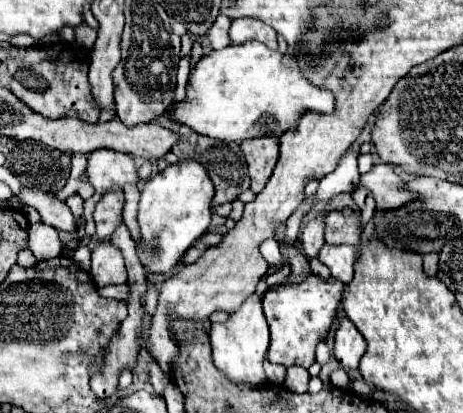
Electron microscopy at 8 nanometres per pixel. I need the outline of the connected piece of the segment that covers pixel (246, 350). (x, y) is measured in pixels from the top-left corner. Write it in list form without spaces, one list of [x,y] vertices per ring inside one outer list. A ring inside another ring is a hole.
[[[250,295],[242,307],[234,313],[230,313],[228,321],[224,323],[212,323],[210,327],[210,345],[212,345],[212,359],[214,365],[230,379],[236,383],[248,383],[248,385],[264,385],[266,383],[266,375],[262,369],[262,361],[266,357],[268,351],[268,341],[270,341],[270,333],[268,333],[268,323],[266,317],[262,313],[262,301],[260,295]]]

